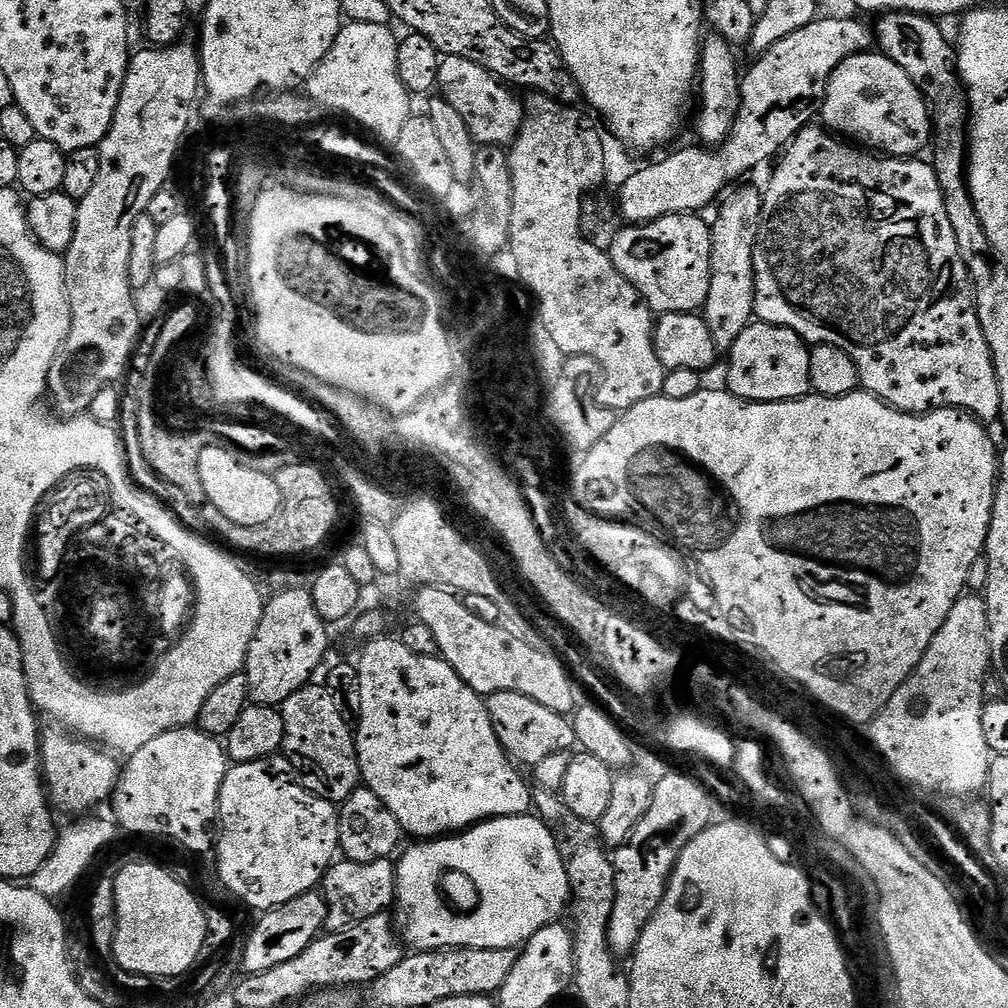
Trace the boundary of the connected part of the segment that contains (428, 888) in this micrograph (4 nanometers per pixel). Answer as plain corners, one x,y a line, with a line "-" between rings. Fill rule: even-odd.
535,814
522,816
497,816
494,820
485,820
483,824
474,824
471,828
450,836
441,836
435,840
412,842
408,849
403,849
404,857
396,864
396,898
394,901
394,923
409,949
417,952
437,952
439,948
514,948
527,944
528,939
538,930
542,930
557,919
556,916
568,907
568,875
558,854
558,846
552,837
552,831

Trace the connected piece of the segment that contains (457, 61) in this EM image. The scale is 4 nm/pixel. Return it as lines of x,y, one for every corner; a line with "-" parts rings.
445,56
440,61
439,95
466,122
466,130
470,130
477,145
498,144
511,146
524,121
524,105
521,97
504,81
487,72
478,62
470,62
470,58

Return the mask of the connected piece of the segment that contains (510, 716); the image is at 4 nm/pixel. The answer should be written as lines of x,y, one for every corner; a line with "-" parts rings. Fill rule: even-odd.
495,692
486,698
486,703
498,742
517,765
534,766
550,754
577,747
576,731
571,719
563,712
550,710
550,706
542,706
542,702
534,702
534,698
526,698
526,694

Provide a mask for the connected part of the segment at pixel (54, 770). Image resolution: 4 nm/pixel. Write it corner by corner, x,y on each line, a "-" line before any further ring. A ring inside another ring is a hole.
45,731
40,742
42,757
42,779
50,793
50,800
64,812
88,812
95,804
111,797
120,776
121,765
111,751
67,731

